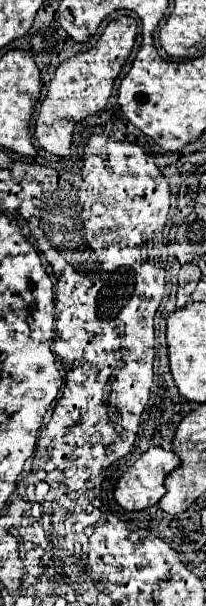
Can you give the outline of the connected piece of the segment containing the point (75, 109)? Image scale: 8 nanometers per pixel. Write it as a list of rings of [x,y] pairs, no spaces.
[[[121,16],[105,28],[95,48],[73,56],[71,60],[63,62],[57,68],[53,80],[49,82],[47,96],[41,102],[37,124],[35,124],[35,138],[45,152],[65,160],[71,156],[75,124],[85,120],[87,116],[93,116],[105,110],[107,100],[113,92],[113,84],[133,50],[135,36],[137,36],[135,20],[131,16]]]

